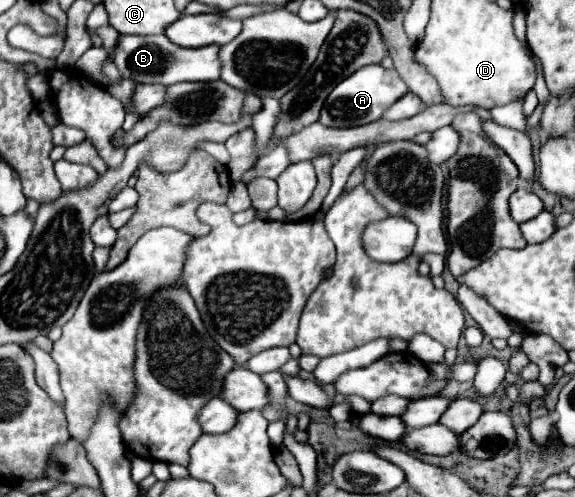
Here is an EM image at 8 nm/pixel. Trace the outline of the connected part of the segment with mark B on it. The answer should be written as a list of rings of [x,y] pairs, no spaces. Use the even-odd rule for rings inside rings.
[[[121,36],[113,52],[117,68],[133,82],[171,86],[177,82],[207,82],[221,78],[217,44],[203,48],[179,48],[177,44],[171,44],[167,36]]]

